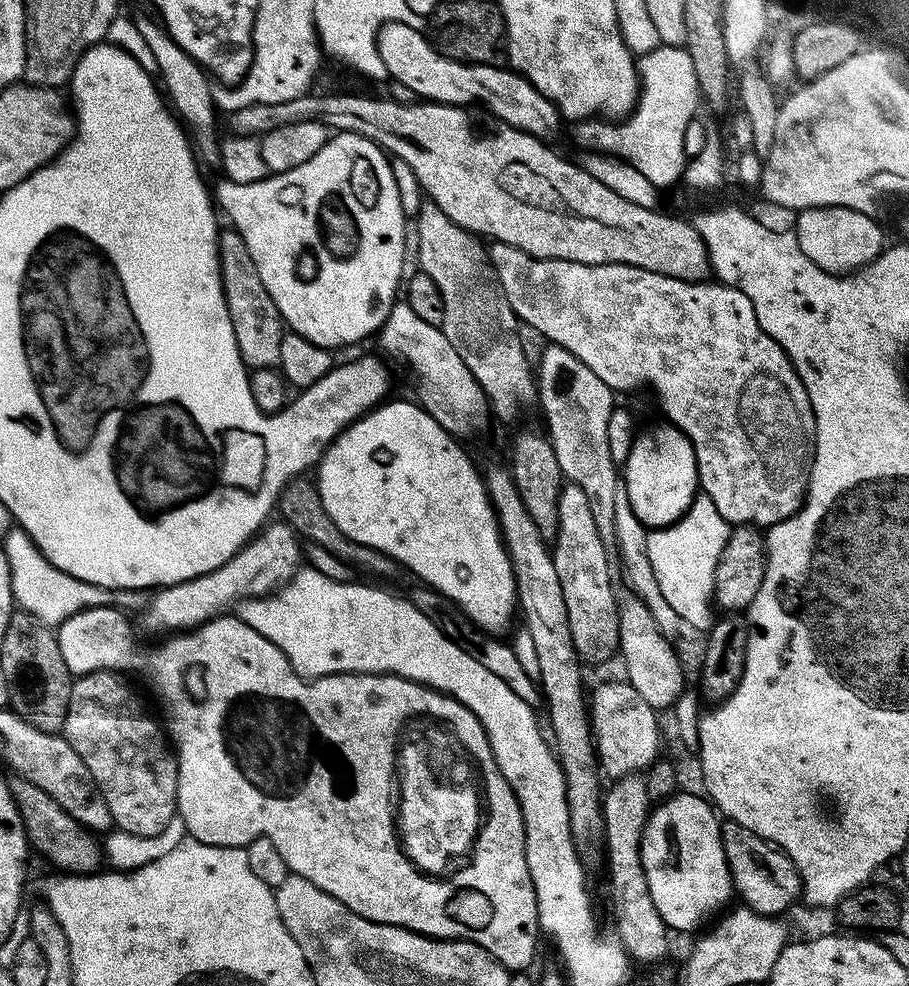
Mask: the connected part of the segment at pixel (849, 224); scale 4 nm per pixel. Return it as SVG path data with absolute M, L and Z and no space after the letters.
M805 208L794 225L800 249L824 272L851 274L876 259L886 241L876 233L876 220L853 208Z

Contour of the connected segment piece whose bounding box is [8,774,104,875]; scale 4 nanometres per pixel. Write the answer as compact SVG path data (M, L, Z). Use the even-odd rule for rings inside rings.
M18 775L8 779L8 789L15 798L16 808L20 811L24 833L29 845L42 852L59 871L73 875L93 875L103 865L104 855L101 843L97 837L84 825L66 814L56 800L50 798L44 790Z

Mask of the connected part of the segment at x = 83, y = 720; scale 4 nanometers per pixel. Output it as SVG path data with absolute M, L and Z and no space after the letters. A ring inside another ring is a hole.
M110 671L91 672L85 676L75 677L70 690L70 706L66 710L66 722L62 734L70 742L70 746L74 746L78 758L86 762L86 770L94 774L94 782L102 790L106 806L110 806L113 825L119 831L129 832L135 836L153 836L162 834L170 818L177 815L177 757L170 747L169 737L161 721L159 719L156 721L154 717L144 713L135 690L124 680L127 679L121 673Z

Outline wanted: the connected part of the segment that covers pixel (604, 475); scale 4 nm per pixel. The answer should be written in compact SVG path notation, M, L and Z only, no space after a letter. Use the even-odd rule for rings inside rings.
M554 343L547 347L540 356L540 364L538 360L538 404L544 407L544 420L548 423L546 435L554 446L554 454L558 454L558 466L565 481L576 484L582 494L586 494L602 542L615 545L614 505L622 487L622 476L610 456L608 429L614 409L614 393L594 370L590 370L590 366L574 358L570 350Z

